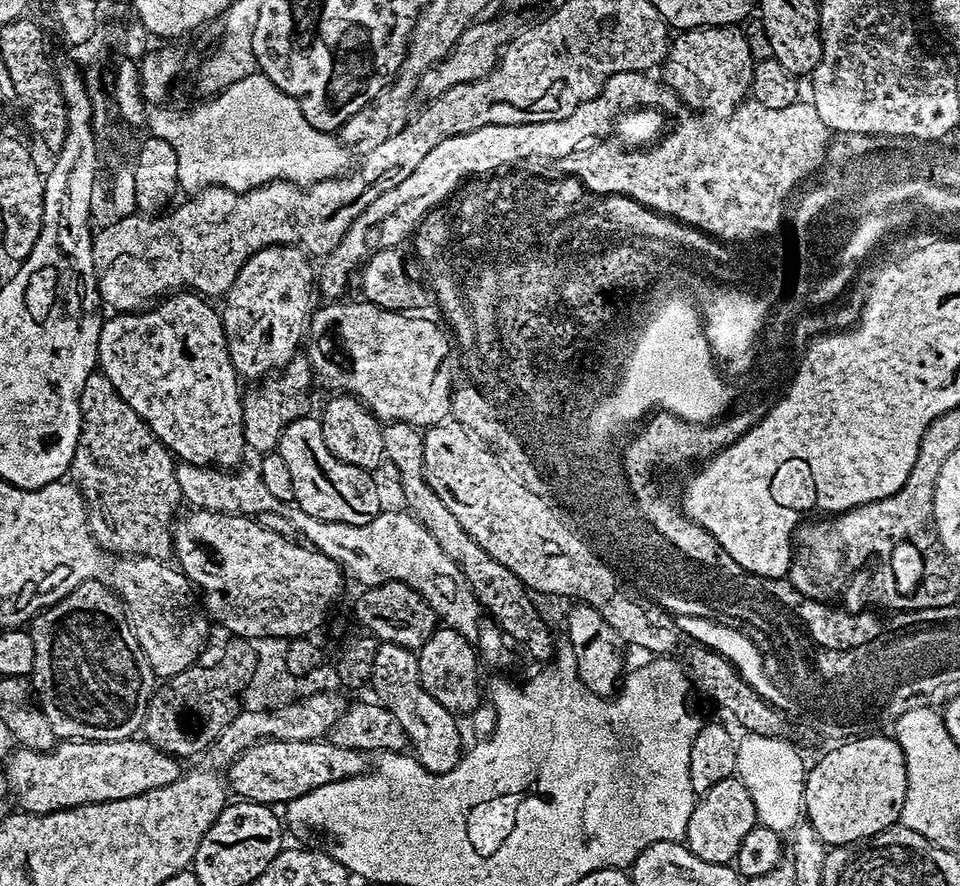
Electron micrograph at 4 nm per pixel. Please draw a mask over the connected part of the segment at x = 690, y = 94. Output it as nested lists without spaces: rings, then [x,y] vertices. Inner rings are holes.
[[[709,26],[693,28],[679,33],[671,41],[668,59],[662,65],[662,79],[680,96],[680,101],[688,105],[693,112],[703,114],[713,121],[727,120],[739,104],[743,104],[752,87],[752,65],[750,46],[746,46],[743,31],[736,26]]]

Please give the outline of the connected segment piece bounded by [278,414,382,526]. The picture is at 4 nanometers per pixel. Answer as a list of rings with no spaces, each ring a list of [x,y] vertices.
[[[315,415],[300,416],[286,428],[278,445],[280,457],[286,461],[290,474],[294,478],[295,505],[306,514],[314,514],[314,518],[322,518],[330,522],[353,523],[362,526],[374,520],[382,511],[379,504],[379,488],[377,477],[369,469],[350,466],[334,454],[330,454],[330,446],[326,446],[324,425]]]

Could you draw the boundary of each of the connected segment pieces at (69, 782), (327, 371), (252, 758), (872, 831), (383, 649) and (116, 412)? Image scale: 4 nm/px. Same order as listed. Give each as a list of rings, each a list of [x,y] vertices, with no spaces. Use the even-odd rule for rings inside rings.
[[[144,738],[126,740],[66,740],[48,752],[17,747],[6,761],[11,795],[25,812],[43,814],[80,804],[134,798],[158,786],[170,786],[182,775],[181,761]]]
[[[328,302],[325,308],[317,307],[313,311],[311,320],[308,321],[308,331],[306,333],[306,359],[312,365],[312,371],[317,377],[320,376],[328,384],[333,384],[336,390],[341,393],[355,396],[357,400],[369,408],[374,413],[377,420],[381,422],[396,421],[398,423],[408,423],[415,425],[420,430],[427,429],[434,424],[442,424],[449,419],[452,410],[452,397],[454,395],[454,383],[452,384],[452,350],[454,352],[454,344],[450,339],[449,333],[439,328],[432,320],[423,320],[423,315],[420,314],[405,314],[400,310],[391,308],[380,308],[377,304],[367,302],[359,302],[360,304],[340,304],[344,302]],[[328,324],[333,324],[336,327],[336,336],[332,332],[328,332]],[[336,340],[340,343],[340,352],[344,355],[344,361],[341,364],[336,364]]]
[[[328,738],[302,742],[262,740],[227,765],[226,780],[239,799],[269,806],[287,806],[294,798],[318,790],[318,786],[360,776],[366,770],[364,760],[365,753],[346,746],[334,746]]]
[[[883,734],[861,736],[859,739],[845,739],[837,743],[837,748],[832,748],[816,765],[807,769],[804,778],[804,811],[806,813],[807,823],[814,826],[814,830],[824,843],[829,846],[843,846],[846,844],[858,844],[877,836],[879,832],[884,832],[893,827],[899,821],[900,811],[902,810],[903,800],[907,796],[907,762],[898,742],[889,736]]]
[[[383,642],[375,646],[376,653],[371,653],[370,656],[370,685],[372,684],[372,692],[376,695],[373,696],[375,703],[381,704],[386,710],[390,710],[390,714],[394,714],[394,718],[398,718],[398,726],[402,726],[411,751],[422,767],[439,776],[452,772],[466,751],[466,743],[460,737],[460,728],[456,725],[457,717],[446,710],[446,706],[434,702],[426,686],[422,686],[418,655],[413,649]]]
[[[99,370],[93,372],[90,378],[86,378],[86,386],[80,395],[80,437],[78,438],[78,446],[74,450],[70,476],[76,487],[79,488],[80,493],[84,495],[84,502],[88,505],[88,525],[92,531],[93,538],[97,540],[104,551],[113,553],[119,557],[152,556],[155,558],[168,558],[173,555],[174,525],[178,520],[176,511],[179,510],[180,504],[182,505],[180,487],[178,486],[178,478],[176,477],[176,465],[177,461],[174,459],[172,453],[149,430],[148,423],[138,414],[134,414],[134,410],[130,410],[130,406],[121,398],[118,390],[114,390],[110,378],[106,378],[103,372]]]

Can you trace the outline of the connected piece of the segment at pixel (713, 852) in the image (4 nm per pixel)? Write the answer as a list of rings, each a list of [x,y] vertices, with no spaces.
[[[734,775],[718,782],[718,786],[703,793],[695,801],[686,845],[704,862],[731,865],[738,854],[738,846],[742,846],[742,838],[746,838],[746,834],[757,827],[754,798],[750,798],[750,790],[741,782],[739,775]]]

